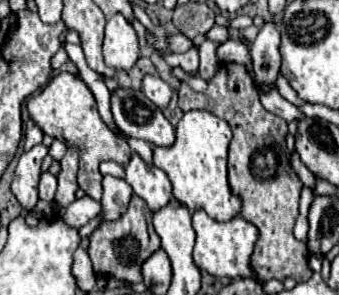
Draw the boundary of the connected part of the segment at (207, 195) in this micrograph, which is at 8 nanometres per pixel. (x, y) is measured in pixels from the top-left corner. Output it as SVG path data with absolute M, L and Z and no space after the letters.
M191 110L177 124L177 140L169 148L153 148L153 164L161 168L171 184L173 196L189 208L189 212L205 210L213 220L227 222L241 212L241 198L233 194L227 180L227 146L231 128L225 120L207 110Z

